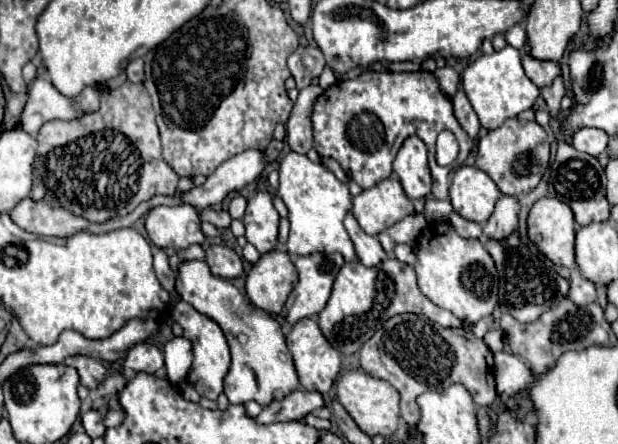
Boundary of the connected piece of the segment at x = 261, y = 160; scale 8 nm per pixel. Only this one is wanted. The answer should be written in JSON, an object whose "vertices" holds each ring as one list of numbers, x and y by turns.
{"vertices":[[245,150,229,160,225,160,203,186,195,186,193,190,181,194,185,204,197,206,197,208,211,208,215,204,221,204,223,198,235,190,241,190,243,186,257,180,257,176,267,166,267,154,263,150]]}

